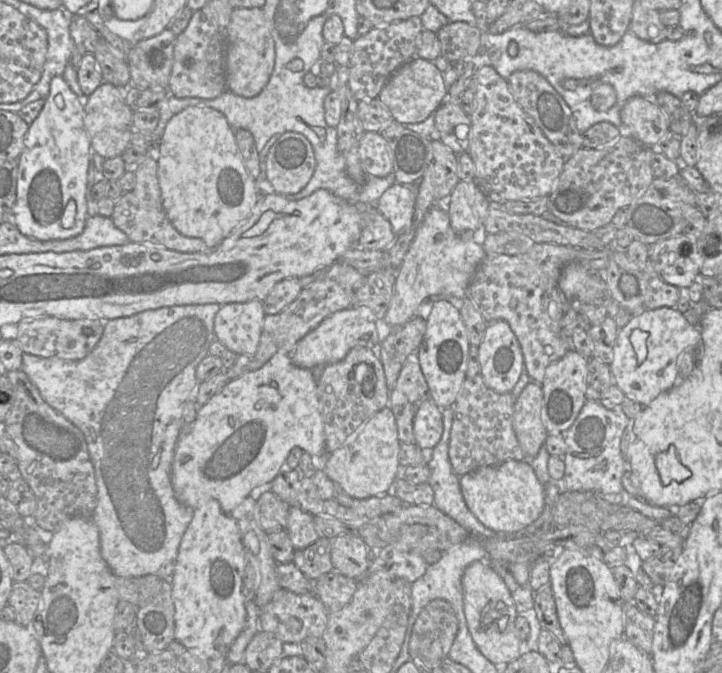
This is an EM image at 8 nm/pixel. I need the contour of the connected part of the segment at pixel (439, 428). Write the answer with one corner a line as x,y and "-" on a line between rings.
429,398
416,412
413,421
415,443
421,449
433,449
440,441
443,432
442,409

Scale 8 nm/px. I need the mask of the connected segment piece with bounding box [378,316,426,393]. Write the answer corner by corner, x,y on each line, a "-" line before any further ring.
414,316
404,325
390,328
389,334
378,346
378,357
382,363
386,386
392,392
407,356
417,352
426,332
426,320

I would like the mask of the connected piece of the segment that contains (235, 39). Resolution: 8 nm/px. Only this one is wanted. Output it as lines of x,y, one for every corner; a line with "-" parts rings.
234,8
226,48
227,90
242,97
257,96
268,83
275,65
275,42
262,8

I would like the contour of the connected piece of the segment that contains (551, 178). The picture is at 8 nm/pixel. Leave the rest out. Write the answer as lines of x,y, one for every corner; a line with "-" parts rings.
490,64
477,68
474,77
477,89
475,108
470,116
472,131
467,153
475,165
476,184
492,205
550,196
565,159
517,104
507,80

